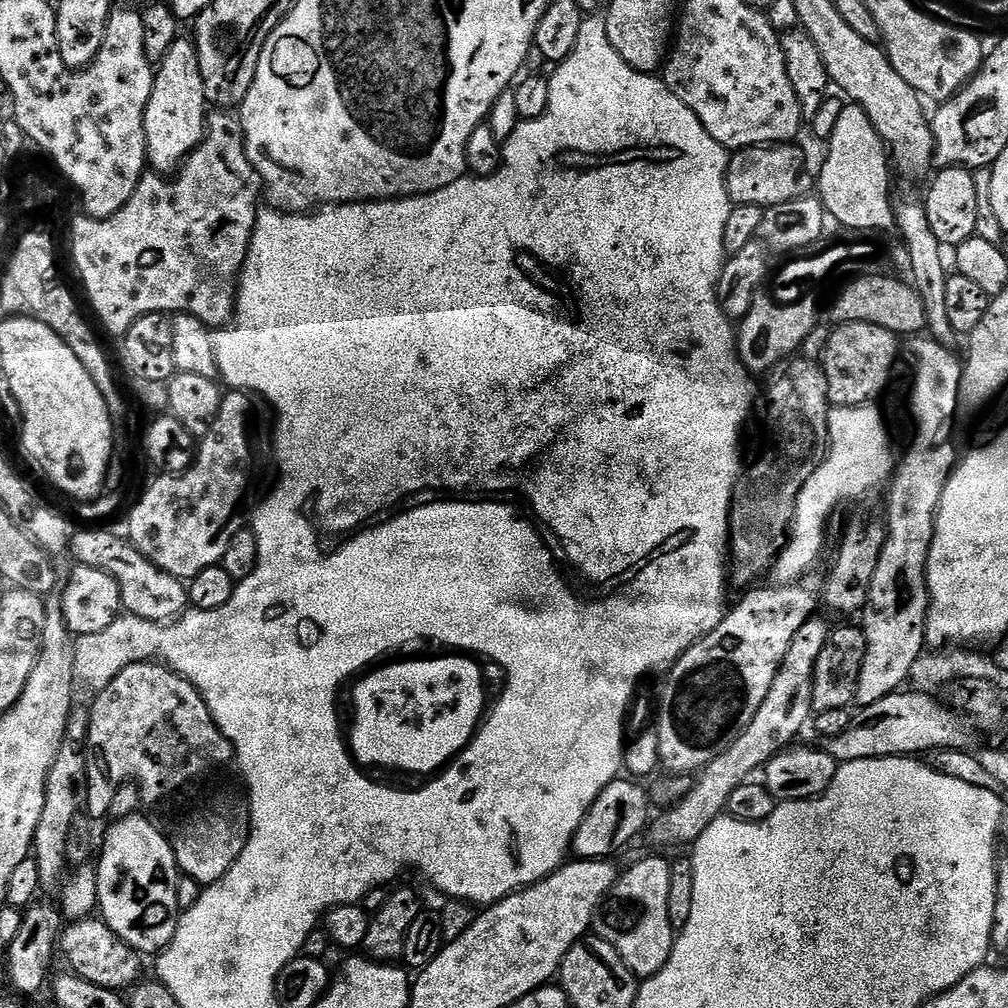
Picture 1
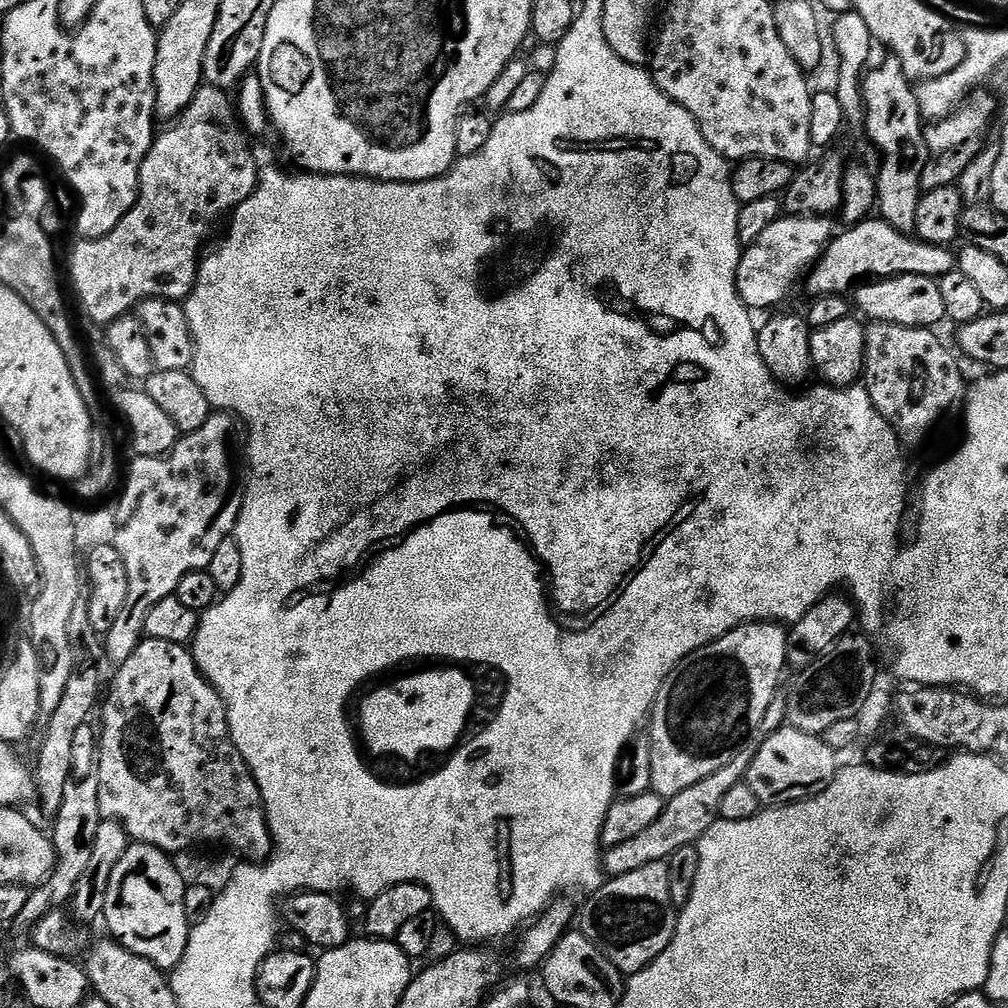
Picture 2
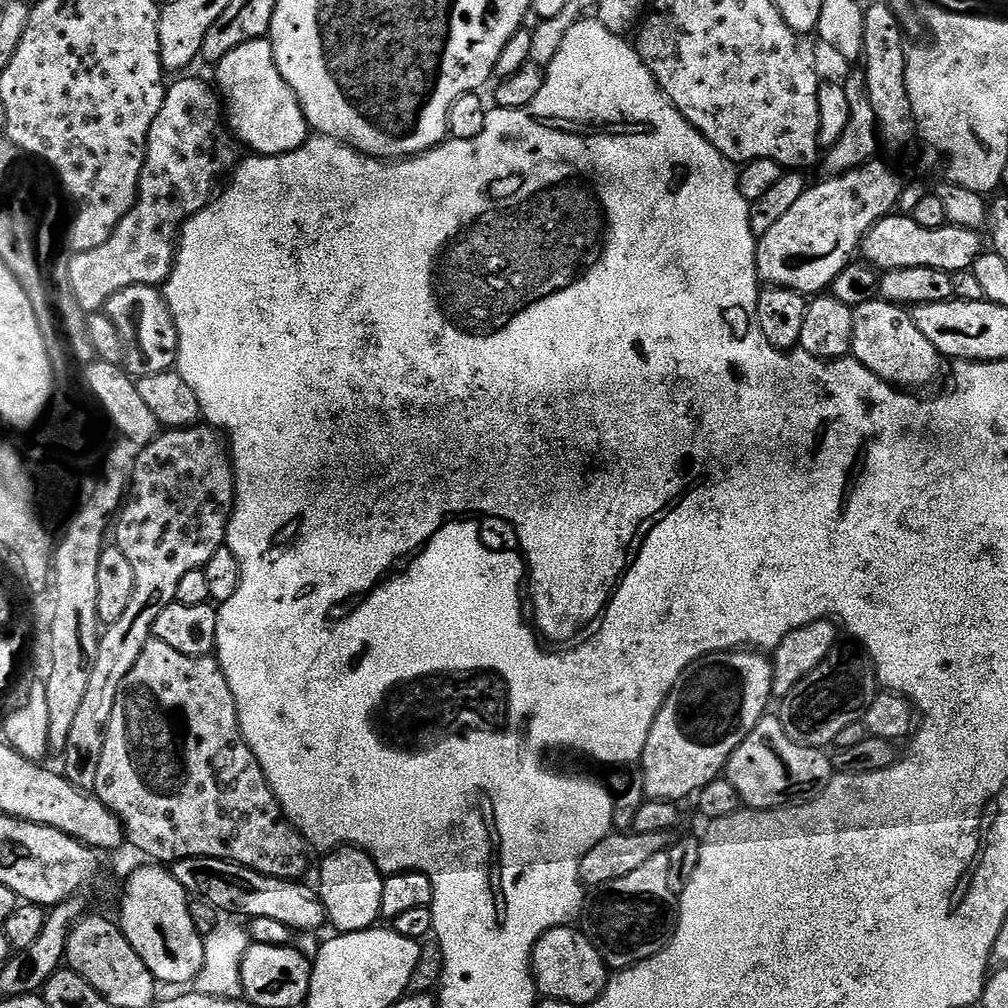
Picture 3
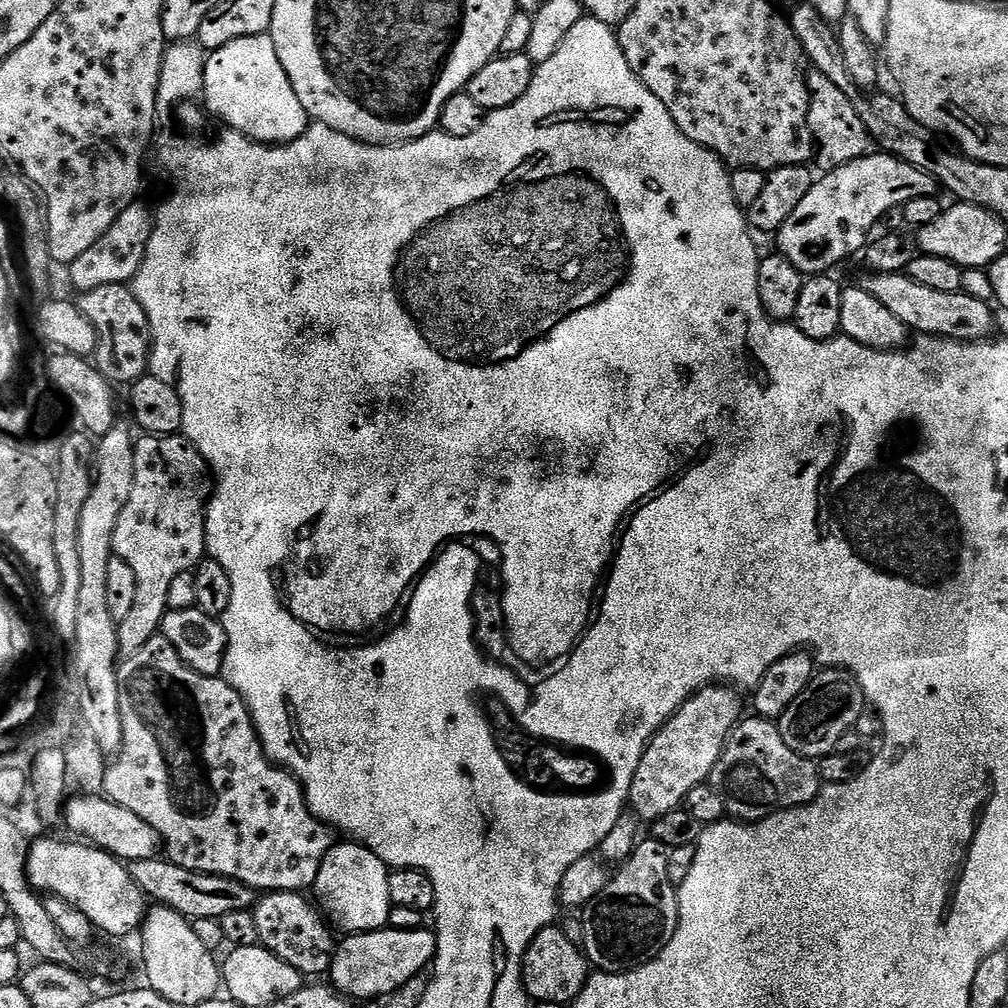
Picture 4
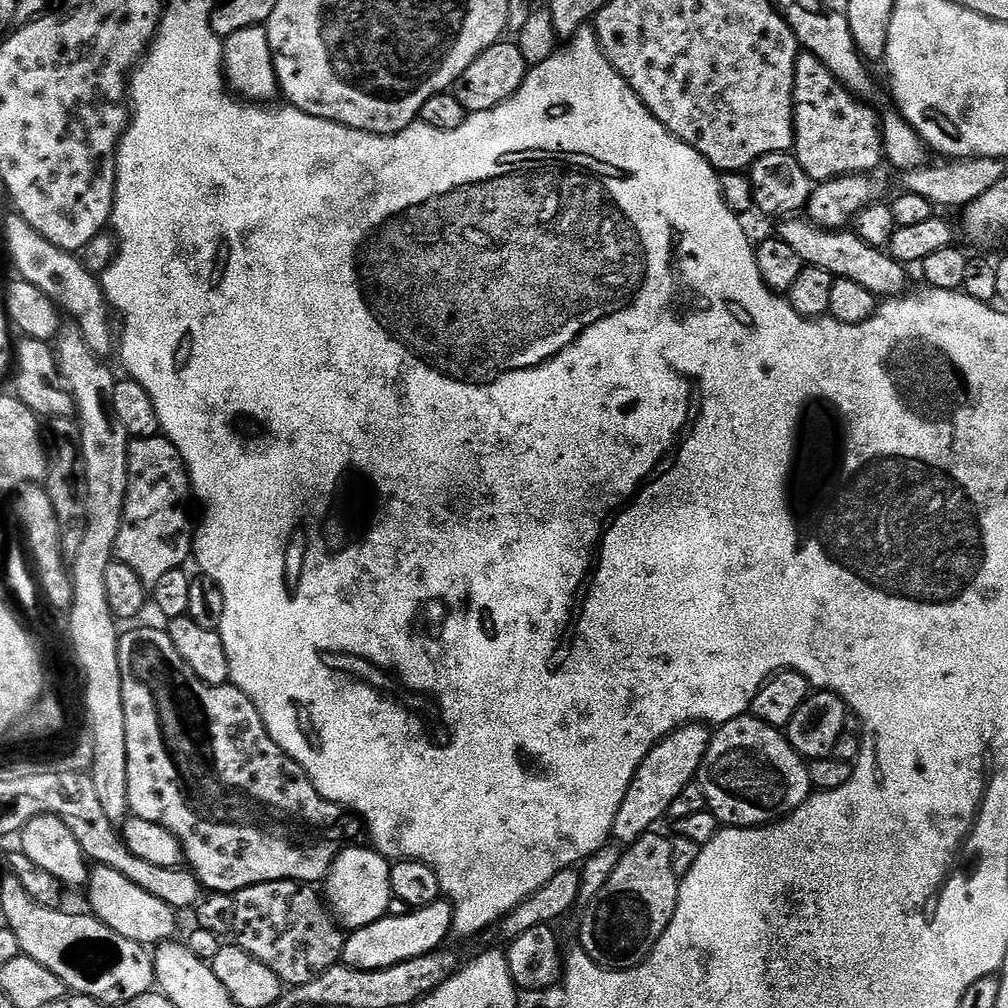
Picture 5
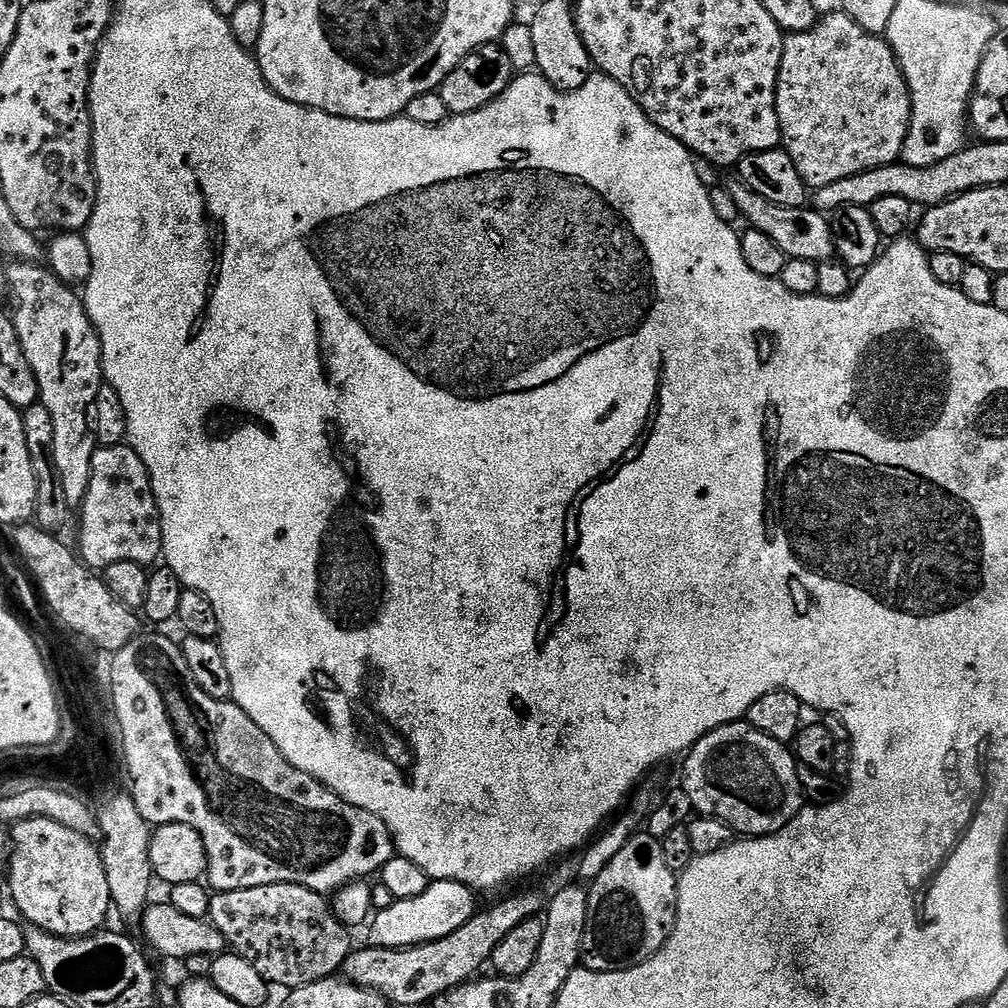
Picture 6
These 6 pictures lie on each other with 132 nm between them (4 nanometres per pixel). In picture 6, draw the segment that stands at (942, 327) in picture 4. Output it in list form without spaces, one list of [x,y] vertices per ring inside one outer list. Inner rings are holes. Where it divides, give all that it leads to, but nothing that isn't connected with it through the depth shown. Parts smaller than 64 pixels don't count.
[[[733,178],[726,184],[727,190],[734,200],[734,205],[740,211],[741,217],[753,228],[762,230],[762,234],[774,238],[778,246],[787,254],[790,260],[794,258],[806,258],[815,264],[823,264],[833,259],[836,251],[836,243],[832,237],[832,226],[829,217],[825,213],[817,212],[815,207],[805,206],[803,208],[791,208],[790,206],[778,206],[766,202],[762,194],[754,194],[750,186],[746,186],[744,181]]]

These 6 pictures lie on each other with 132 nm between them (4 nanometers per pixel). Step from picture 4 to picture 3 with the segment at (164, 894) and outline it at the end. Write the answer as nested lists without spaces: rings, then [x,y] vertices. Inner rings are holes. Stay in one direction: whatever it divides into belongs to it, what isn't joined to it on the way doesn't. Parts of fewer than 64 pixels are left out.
[[[186,858],[178,860],[171,865],[170,871],[172,877],[182,885],[184,891],[189,897],[199,897],[201,901],[212,904],[220,914],[229,912],[232,916],[246,916],[245,918],[272,918],[284,926],[291,928],[293,933],[300,932],[316,932],[323,925],[327,925],[328,914],[324,909],[323,902],[320,900],[320,893],[308,882],[289,882],[279,880],[278,878],[270,878],[266,874],[258,874],[254,870],[250,870],[241,864],[232,864],[228,860],[219,860],[218,858]]]

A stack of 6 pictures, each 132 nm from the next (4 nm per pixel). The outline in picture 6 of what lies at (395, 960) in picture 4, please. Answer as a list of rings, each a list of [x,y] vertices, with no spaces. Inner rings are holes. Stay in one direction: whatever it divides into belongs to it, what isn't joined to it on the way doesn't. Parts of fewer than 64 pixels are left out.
[[[433,880],[426,894],[418,894],[418,898],[396,900],[390,910],[376,912],[371,917],[371,943],[378,948],[412,948],[415,944],[446,938],[446,934],[454,934],[458,926],[466,926],[466,922],[470,922],[470,918],[476,915],[476,900],[477,893],[457,880]]]

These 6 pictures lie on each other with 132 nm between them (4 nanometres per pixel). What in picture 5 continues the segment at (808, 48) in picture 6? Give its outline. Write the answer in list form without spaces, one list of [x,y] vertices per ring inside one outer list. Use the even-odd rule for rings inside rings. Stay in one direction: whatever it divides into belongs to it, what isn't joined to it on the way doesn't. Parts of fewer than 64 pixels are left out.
[[[801,51],[797,55],[792,91],[792,113],[796,131],[794,155],[798,158],[802,170],[810,174],[812,181],[823,182],[837,180],[840,176],[862,176],[875,173],[875,168],[879,166],[880,160],[882,164],[885,155],[884,139],[880,133],[882,116],[879,111],[876,113],[872,106],[871,103],[847,92],[834,78],[834,74],[830,74],[830,70],[826,70],[826,66],[818,58],[814,58],[814,54]]]

